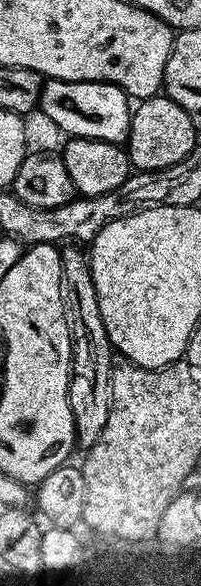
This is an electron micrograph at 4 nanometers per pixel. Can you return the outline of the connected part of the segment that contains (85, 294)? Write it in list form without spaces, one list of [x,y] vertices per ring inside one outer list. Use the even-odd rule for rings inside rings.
[[[68,244],[60,250],[62,260],[62,308],[66,312],[66,324],[72,337],[72,372],[68,376],[68,399],[70,412],[74,416],[76,429],[76,446],[87,452],[102,436],[102,428],[106,428],[106,416],[110,416],[112,393],[110,392],[110,372],[114,361],[114,351],[110,344],[110,336],[106,336],[106,324],[102,324],[102,312],[98,312],[98,292],[94,292],[92,267],[85,251],[75,245]]]

